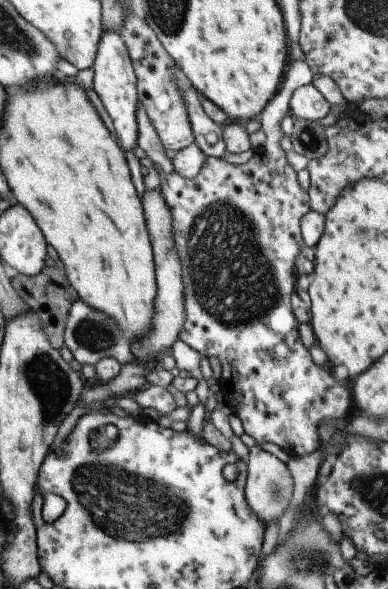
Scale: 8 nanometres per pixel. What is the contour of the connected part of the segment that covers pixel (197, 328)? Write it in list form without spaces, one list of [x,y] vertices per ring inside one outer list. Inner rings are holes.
[[[292,59],[283,73],[285,84],[259,113],[260,128],[266,141],[246,163],[230,165],[222,159],[206,156],[196,177],[186,180],[170,173],[162,177],[158,188],[172,217],[172,241],[180,259],[180,277],[184,293],[184,323],[178,340],[205,358],[216,357],[221,373],[217,378],[219,392],[225,403],[242,423],[243,432],[256,444],[274,443],[288,456],[303,456],[318,448],[320,439],[316,427],[324,419],[340,420],[348,411],[350,399],[344,385],[332,379],[329,367],[314,364],[310,353],[299,340],[298,322],[292,315],[290,295],[295,292],[298,272],[296,259],[303,245],[299,221],[310,210],[308,194],[296,182],[296,172],[286,162],[286,155],[278,142],[282,139],[280,121],[290,115],[288,101],[292,91],[311,83],[305,61]]]

